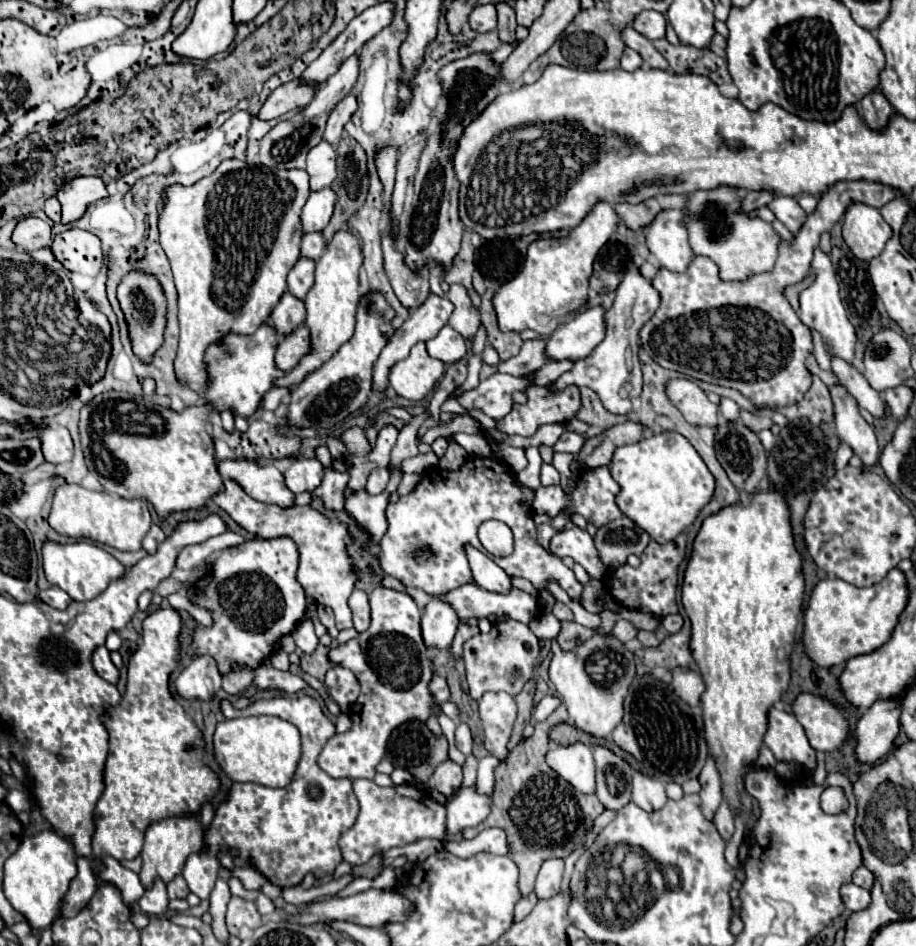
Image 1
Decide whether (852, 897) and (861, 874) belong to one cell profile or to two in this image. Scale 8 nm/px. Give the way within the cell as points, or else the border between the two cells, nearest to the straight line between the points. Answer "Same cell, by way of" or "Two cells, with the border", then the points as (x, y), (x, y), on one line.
Two cells, with the border (852, 883), (855, 883), (857, 886), (860, 886), (861, 888), (866, 888), (867, 890), (870, 890)

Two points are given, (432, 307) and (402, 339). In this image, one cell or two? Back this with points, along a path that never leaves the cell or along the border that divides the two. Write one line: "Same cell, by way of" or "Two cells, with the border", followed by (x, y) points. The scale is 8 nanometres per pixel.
Same cell, by way of (422, 328)

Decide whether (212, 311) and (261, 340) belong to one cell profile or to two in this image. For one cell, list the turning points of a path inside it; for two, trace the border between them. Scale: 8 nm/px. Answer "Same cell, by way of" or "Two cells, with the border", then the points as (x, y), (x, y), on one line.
Two cells, with the border (207, 372), (203, 358), (211, 344), (218, 342), (221, 336), (224, 336), (227, 332), (242, 335), (254, 334), (255, 330), (265, 320), (270, 319)

